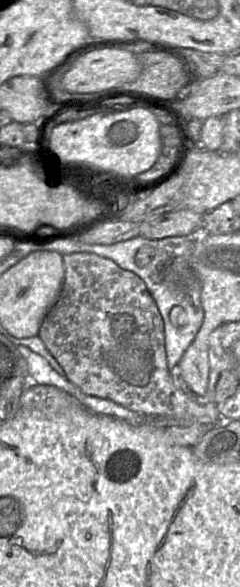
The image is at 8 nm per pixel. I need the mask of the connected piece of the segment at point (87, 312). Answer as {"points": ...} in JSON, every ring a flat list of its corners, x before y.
{"points":[[87,252,62,256,65,278,58,300,47,313,38,336,66,374,66,378,88,395,109,399,129,410,147,415,171,416,212,426,224,420,218,403,194,401,174,383,167,367,164,322,144,281,120,268,111,259]]}

